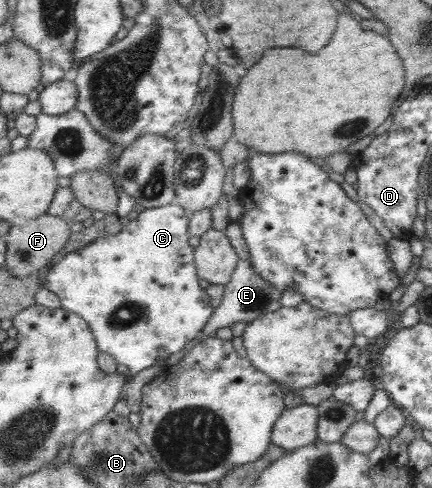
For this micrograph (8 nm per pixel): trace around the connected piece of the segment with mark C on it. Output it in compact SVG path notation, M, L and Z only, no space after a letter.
M176 203L161 208L145 209L145 211L141 212L137 218L125 225L119 235L111 235L96 239L93 243L90 243L73 253L61 255L58 260L50 266L47 275L43 280L44 286L61 298L63 308L81 314L81 317L84 317L85 320L89 322L93 334L95 334L95 337L97 338L100 351L114 355L118 363L125 365L129 369L129 374L133 376L135 373L139 373L139 371L143 371L143 369L155 365L159 359L165 359L167 358L167 355L177 353L187 341L191 341L191 339L198 336L201 329L205 327L207 319L209 319L211 313L213 313L213 307L207 305L209 294L205 295L205 291L203 291L203 289L199 287L199 283L197 283L197 275L195 275L196 267L193 267L195 249L187 244L188 236L188 215Z

